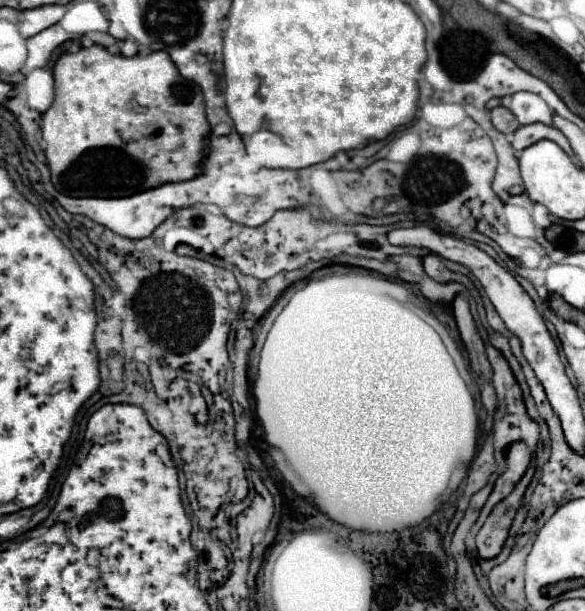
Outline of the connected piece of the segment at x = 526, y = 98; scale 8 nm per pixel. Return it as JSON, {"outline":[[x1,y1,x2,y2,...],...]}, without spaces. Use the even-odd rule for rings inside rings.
{"outline":[[519,92,511,96,511,106,509,110,517,116,519,124,533,124,533,122,543,122,551,126,551,108,531,92]]}

